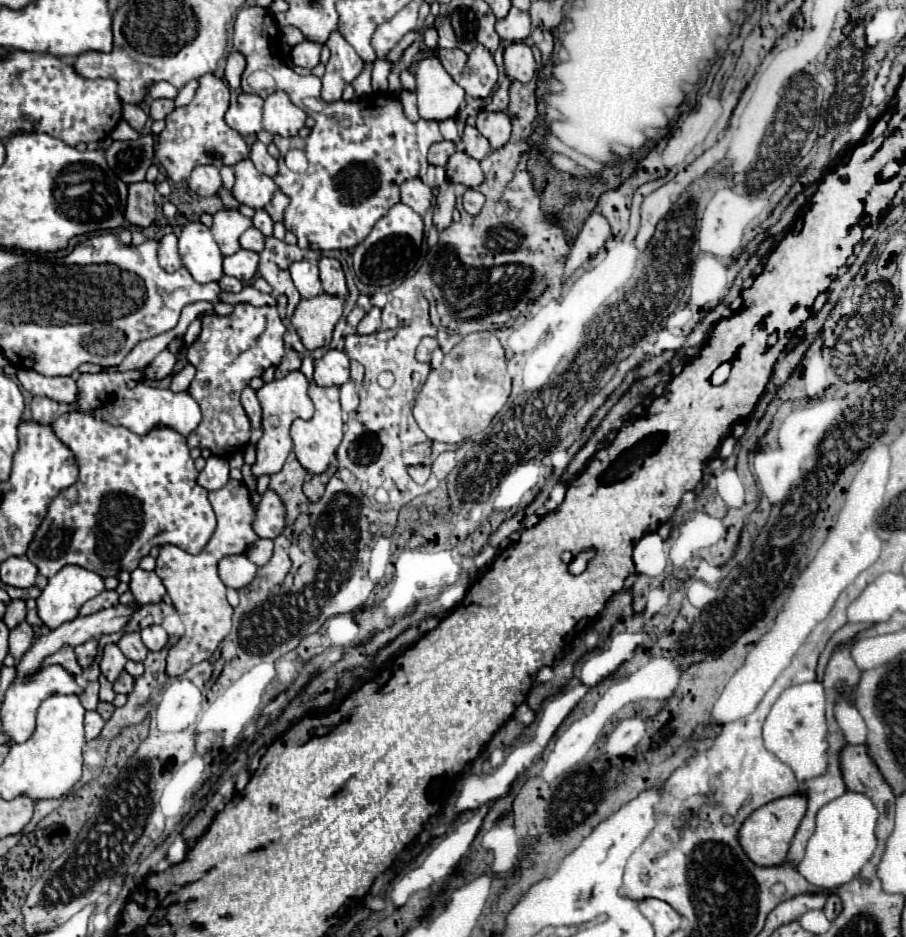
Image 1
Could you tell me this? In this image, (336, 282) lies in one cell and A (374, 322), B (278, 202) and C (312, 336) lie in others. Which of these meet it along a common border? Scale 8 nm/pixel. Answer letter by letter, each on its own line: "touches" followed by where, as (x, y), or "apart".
A: apart
B: apart
C: touches (333, 295)

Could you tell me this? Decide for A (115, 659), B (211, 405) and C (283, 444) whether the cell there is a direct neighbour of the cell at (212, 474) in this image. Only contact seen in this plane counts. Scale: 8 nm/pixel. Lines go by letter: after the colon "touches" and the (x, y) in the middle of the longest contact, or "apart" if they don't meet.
A: apart
B: touches (220, 456)
C: apart

